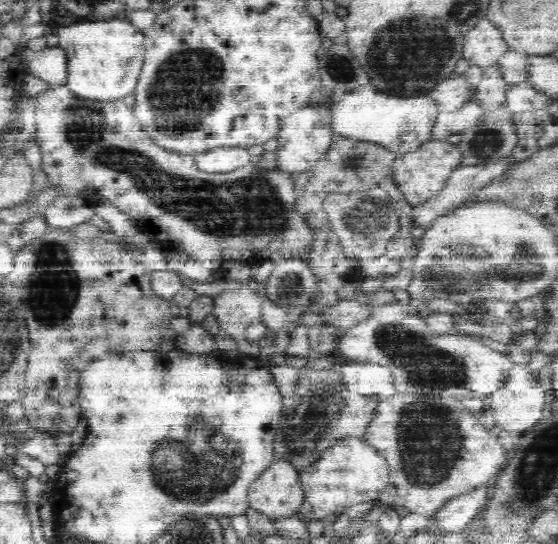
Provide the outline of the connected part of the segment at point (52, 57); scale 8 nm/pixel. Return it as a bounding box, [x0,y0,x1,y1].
[20,45,67,85]

